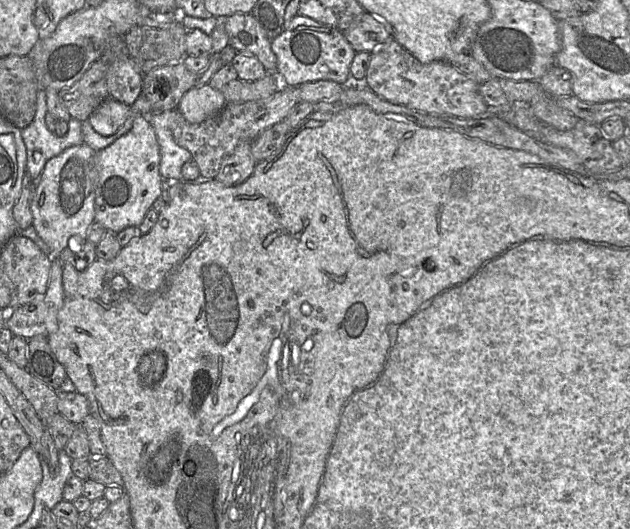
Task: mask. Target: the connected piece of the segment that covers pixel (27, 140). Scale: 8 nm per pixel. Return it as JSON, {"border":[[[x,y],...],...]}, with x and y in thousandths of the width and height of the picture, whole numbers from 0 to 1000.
{"border":[[[62,168],[56,219],[44,238],[33,244],[33,257],[43,287],[43,335],[54,342],[60,340],[78,301],[108,278],[133,270],[129,229],[113,221],[105,253],[94,259],[79,248],[71,233],[75,210],[71,172]]]}

